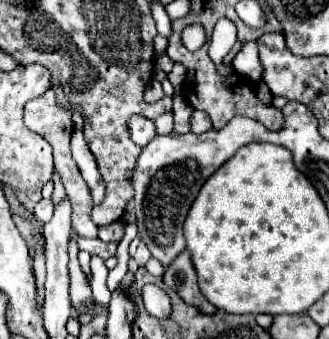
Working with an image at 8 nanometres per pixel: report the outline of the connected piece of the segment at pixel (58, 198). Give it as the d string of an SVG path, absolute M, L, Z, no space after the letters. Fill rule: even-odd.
M53 172L52 180L54 182L54 190L51 196L54 205L61 203L66 196L64 186L60 180L60 176L57 172Z

